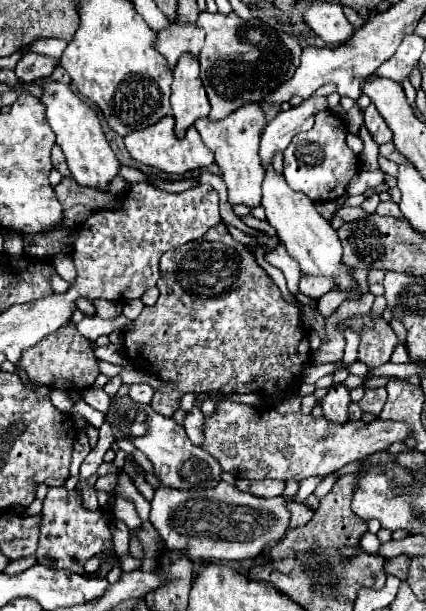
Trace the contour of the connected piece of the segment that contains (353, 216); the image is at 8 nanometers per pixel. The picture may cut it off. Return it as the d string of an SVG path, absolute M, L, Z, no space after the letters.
M342 208L342 210L338 210L336 214L334 214L334 218L332 218L332 228L334 230L338 230L344 222L352 222L352 220L358 220L358 218L364 218L364 216L368 216L368 212L364 212L362 208Z

